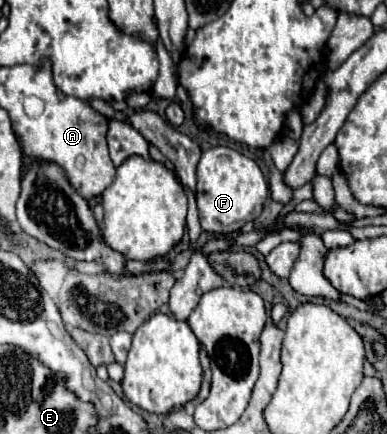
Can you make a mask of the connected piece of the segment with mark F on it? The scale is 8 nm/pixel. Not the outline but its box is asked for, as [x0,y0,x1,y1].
[197,146,269,234]

